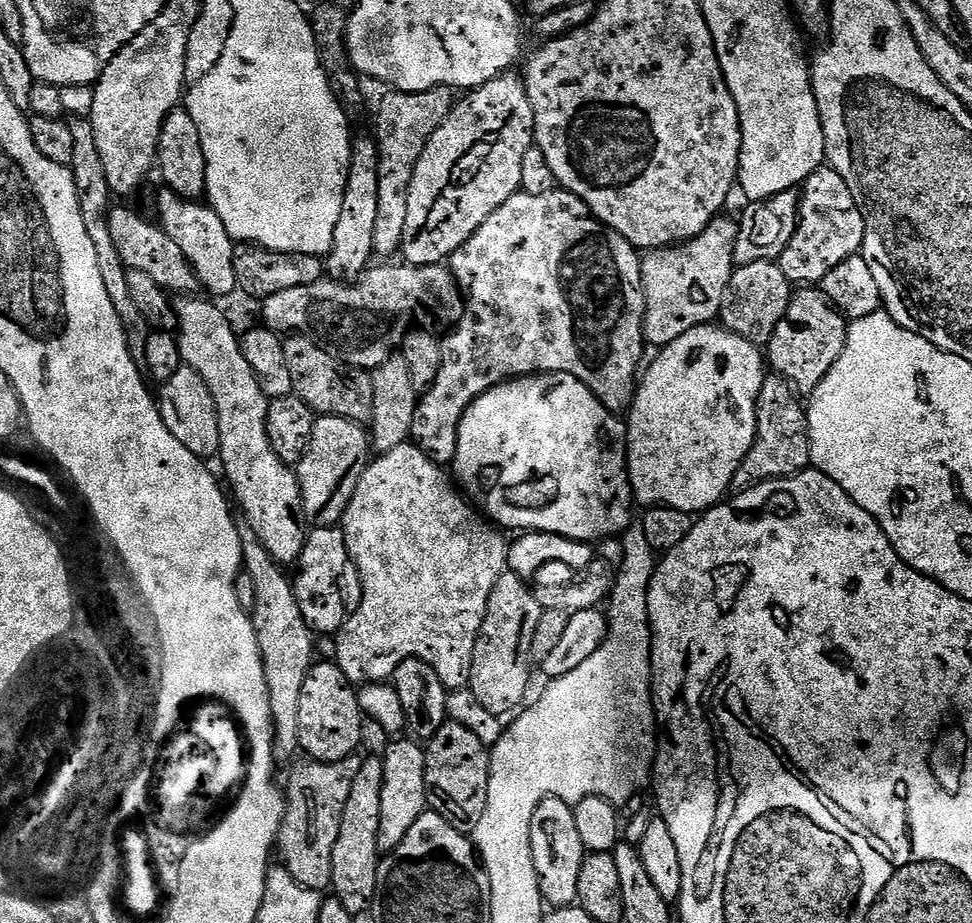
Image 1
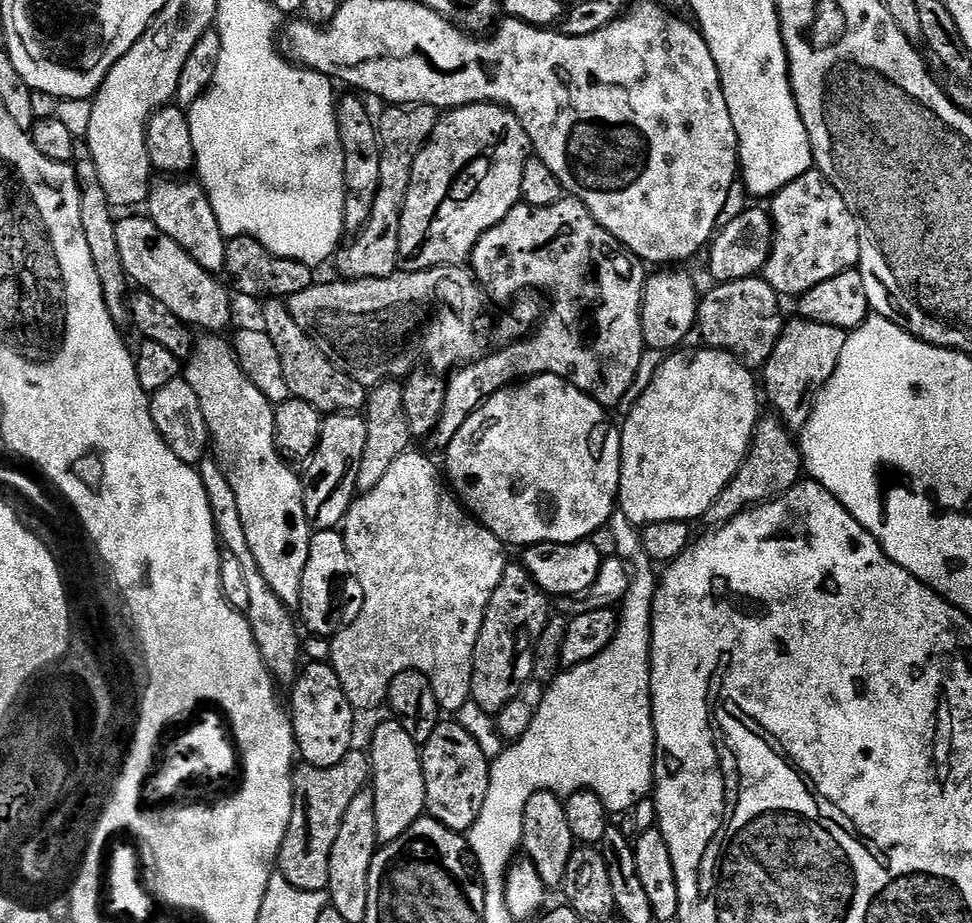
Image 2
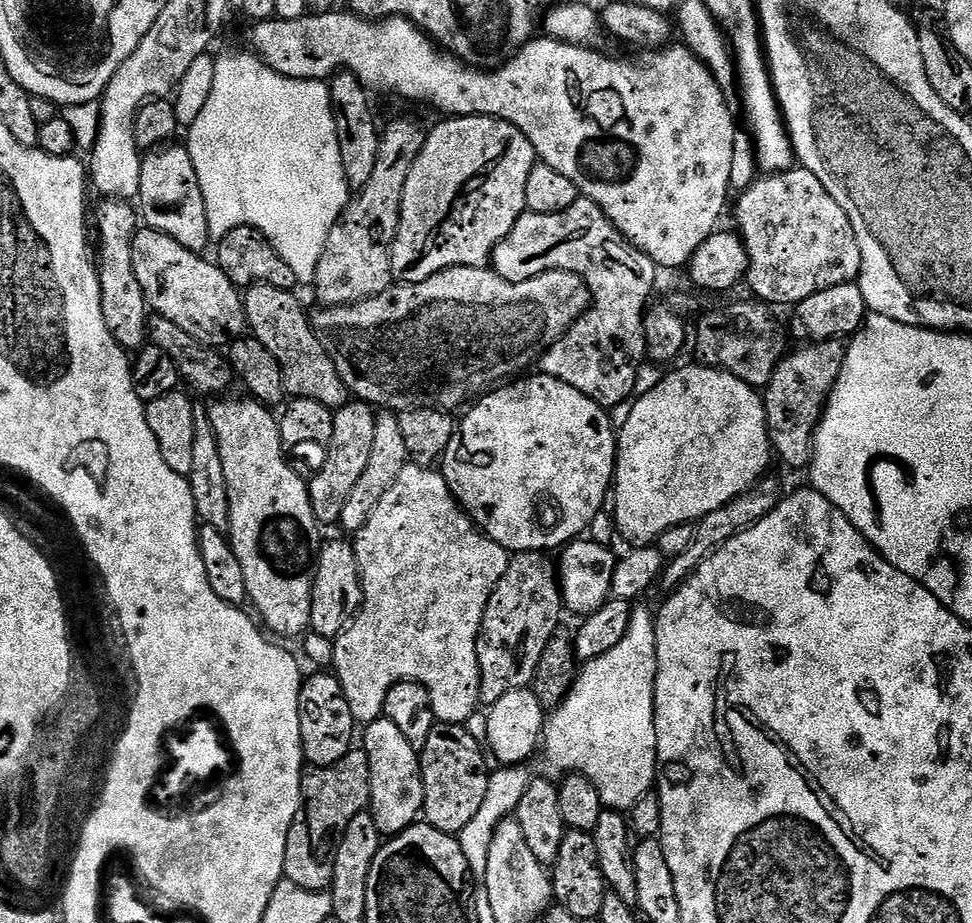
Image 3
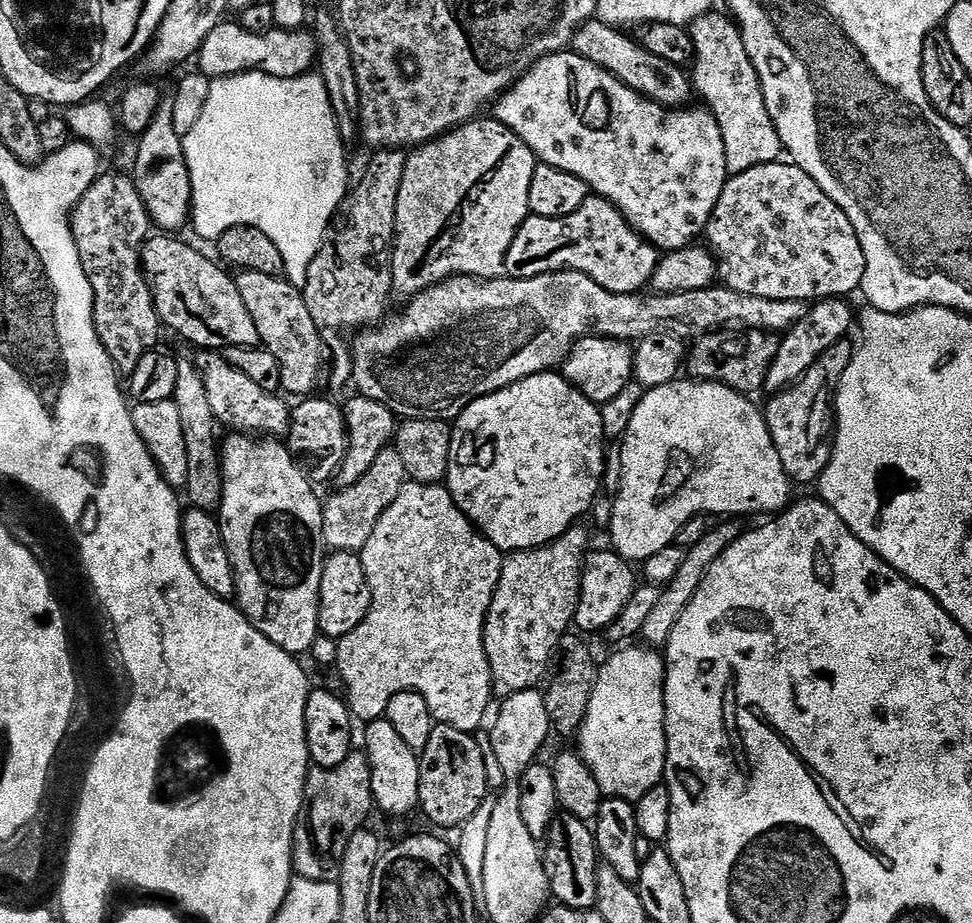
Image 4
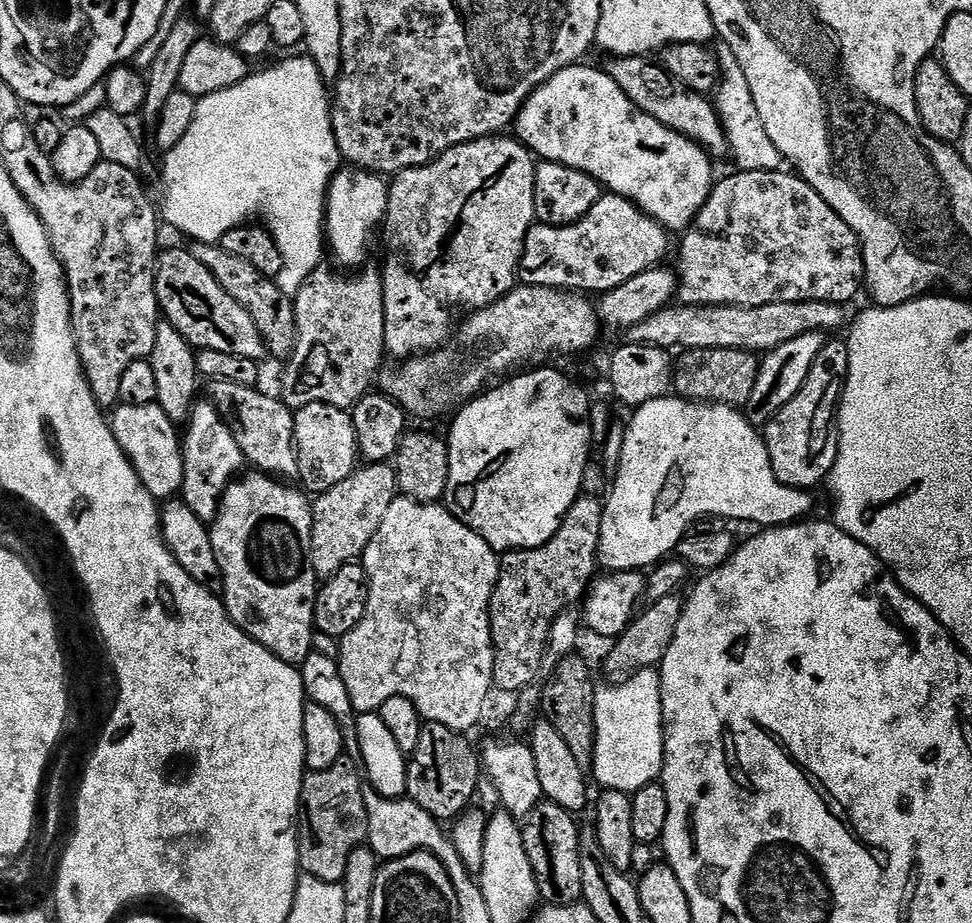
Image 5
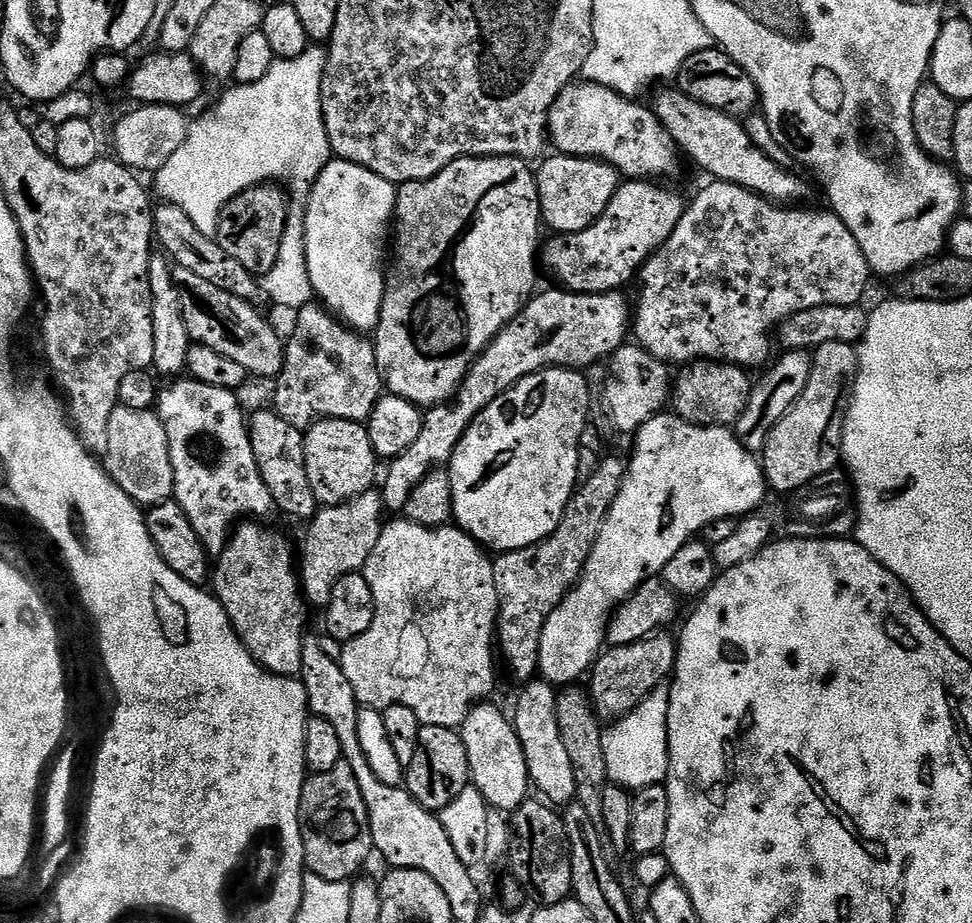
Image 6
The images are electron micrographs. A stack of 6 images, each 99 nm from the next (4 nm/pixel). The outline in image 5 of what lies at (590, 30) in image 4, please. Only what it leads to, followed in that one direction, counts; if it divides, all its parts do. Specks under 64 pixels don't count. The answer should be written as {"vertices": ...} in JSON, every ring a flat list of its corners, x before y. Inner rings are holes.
{"vertices":[[617,56,607,62,608,76,618,82,622,94,626,94,626,98,630,98,634,106,650,114,650,118,662,122,662,126,690,138,698,146,702,146,709,156,719,158,729,155,727,136,715,103,705,93,690,90,690,86,682,86,678,78,671,76,655,59,648,56]]}

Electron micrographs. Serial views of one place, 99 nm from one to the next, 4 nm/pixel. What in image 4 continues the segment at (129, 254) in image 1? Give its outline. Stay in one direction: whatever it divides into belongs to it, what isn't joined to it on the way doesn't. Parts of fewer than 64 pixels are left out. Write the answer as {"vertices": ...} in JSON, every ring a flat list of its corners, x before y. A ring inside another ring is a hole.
{"vertices":[[172,234,149,235,140,252,140,266,161,325,165,329,173,328,200,350,257,347,258,328,254,326,254,318,250,318,250,310,246,310,246,302,242,302,242,294,238,294,235,279,228,277,229,273,215,259,212,261,186,241,176,239,180,238]]}

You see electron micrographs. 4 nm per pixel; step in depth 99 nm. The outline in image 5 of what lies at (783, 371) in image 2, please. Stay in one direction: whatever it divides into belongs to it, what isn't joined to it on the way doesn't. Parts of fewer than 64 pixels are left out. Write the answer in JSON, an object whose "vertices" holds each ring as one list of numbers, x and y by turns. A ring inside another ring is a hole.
{"vertices":[[840,338,829,339,818,350,818,358,814,358,814,366,810,366,810,374,806,374,806,382,802,382,802,390,774,414,774,418,769,424,763,425,762,435,768,453,770,454,770,466,774,466,774,474,778,482,786,486,798,489,815,489,815,484,820,484,829,479,832,474,832,467,838,454,840,438,834,425,838,420,838,409,840,398,844,395,844,384,848,381,848,371,850,370,850,350,847,343]]}

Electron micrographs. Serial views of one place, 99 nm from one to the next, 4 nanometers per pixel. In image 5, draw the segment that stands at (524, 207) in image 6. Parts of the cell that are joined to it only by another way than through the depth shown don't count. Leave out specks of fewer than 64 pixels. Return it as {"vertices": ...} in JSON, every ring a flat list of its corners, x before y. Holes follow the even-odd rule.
{"vertices":[[497,134,454,146,430,164,391,177,388,212,382,224,389,252,388,261,382,264,384,347,389,357,397,356,397,361,403,362,443,349,453,339,459,308,485,308,517,287,524,239,536,220,536,165,537,161,518,141,511,140,508,134]]}

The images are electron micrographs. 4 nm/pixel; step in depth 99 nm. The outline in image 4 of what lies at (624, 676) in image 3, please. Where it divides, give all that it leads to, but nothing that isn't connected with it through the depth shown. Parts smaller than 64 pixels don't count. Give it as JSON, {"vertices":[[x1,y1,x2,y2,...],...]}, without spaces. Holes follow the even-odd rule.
{"vertices":[[624,646,609,658,605,664,599,665,596,673,596,685,590,694,590,704,586,710,586,718,582,722,578,733,578,741,580,740,580,748,578,754,584,759,584,765,592,771,594,778,598,782,601,793,605,797,615,798,617,800,638,801,642,798,642,794,646,794,650,789,657,787,664,779,664,758,666,756,666,740,664,738,664,658,659,651,653,650,648,646,639,646,640,648,632,648,636,646]]}

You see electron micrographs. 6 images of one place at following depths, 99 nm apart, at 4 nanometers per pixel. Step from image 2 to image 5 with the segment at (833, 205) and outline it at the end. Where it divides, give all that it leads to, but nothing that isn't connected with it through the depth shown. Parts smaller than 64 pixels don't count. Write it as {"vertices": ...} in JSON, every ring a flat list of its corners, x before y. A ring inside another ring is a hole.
{"vertices":[[788,170,774,172,744,172,733,171,733,176,725,180,717,179,712,185,712,193,702,206,702,210,694,218,694,222,683,233,684,241,680,244,680,268,678,267,678,300,684,306,711,306,725,304,738,308,761,308,774,302,806,302,807,300,825,300,828,303,847,305,859,294,865,283,864,253,860,251,860,241,854,230,842,222,840,215,826,203,799,174]]}

